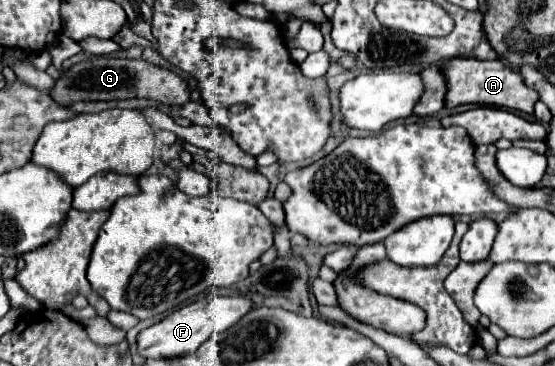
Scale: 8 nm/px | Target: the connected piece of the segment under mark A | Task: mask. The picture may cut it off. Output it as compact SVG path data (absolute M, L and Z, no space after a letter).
M451 58L449 62L441 64L441 72L447 82L445 106L455 108L459 104L481 104L481 106L497 106L509 110L521 110L533 114L533 106L539 100L533 88L527 88L523 76L505 60L477 60L477 58Z

